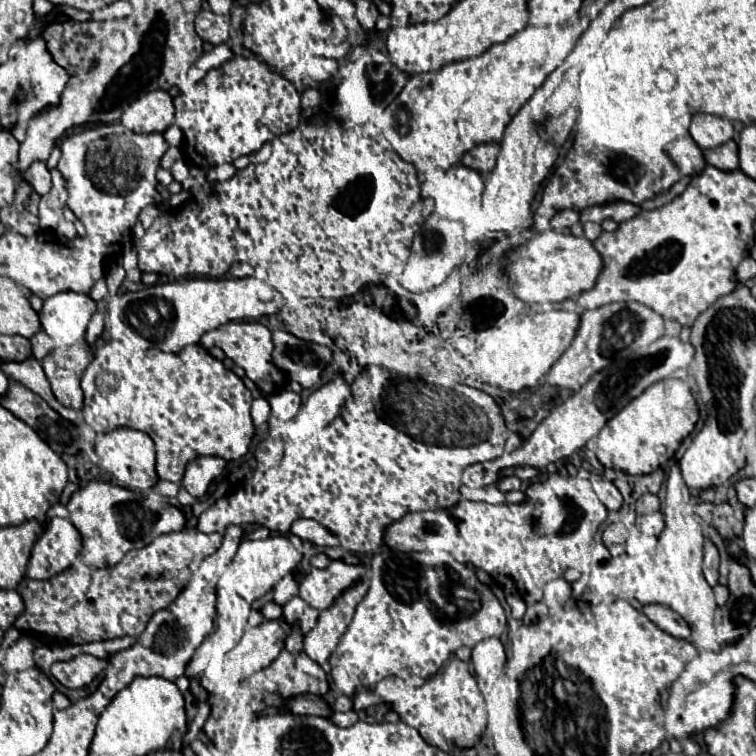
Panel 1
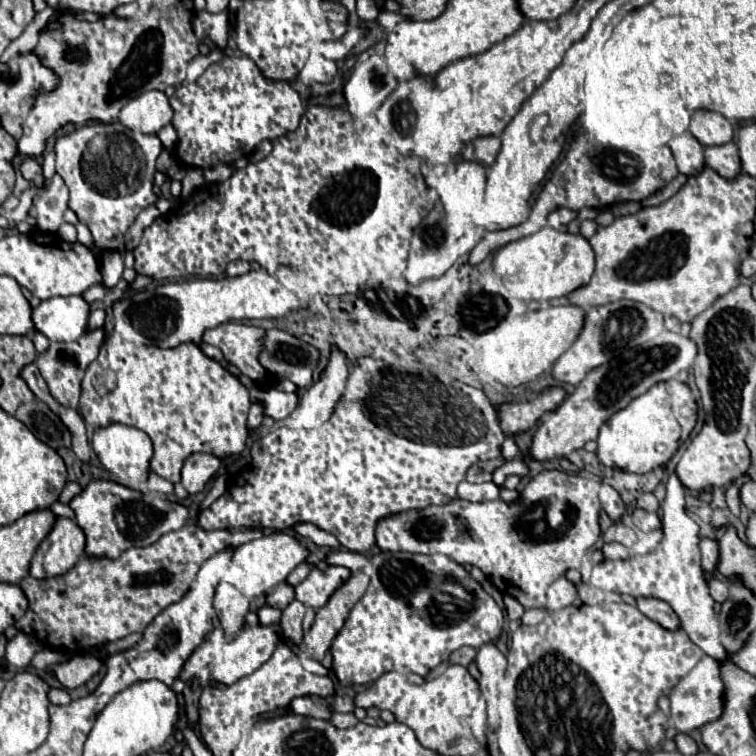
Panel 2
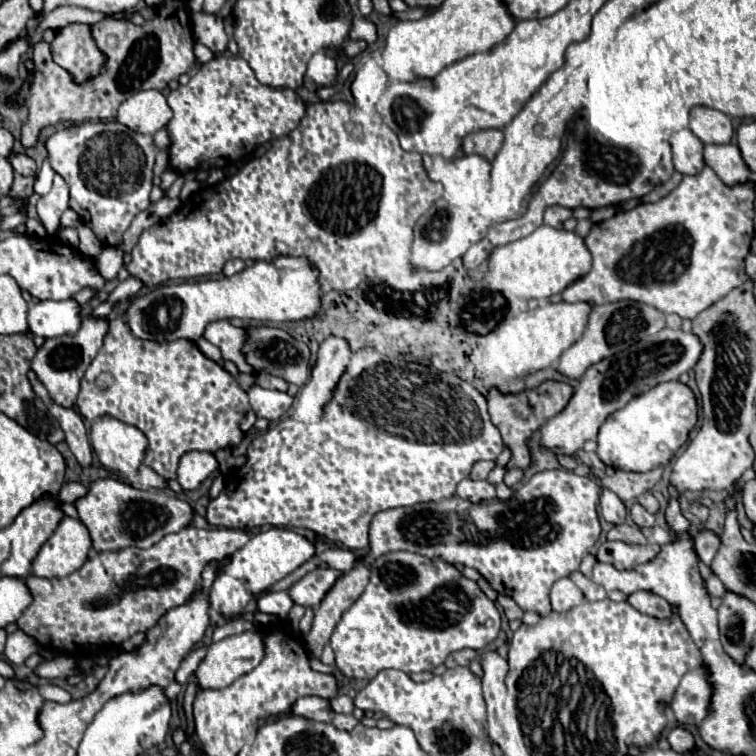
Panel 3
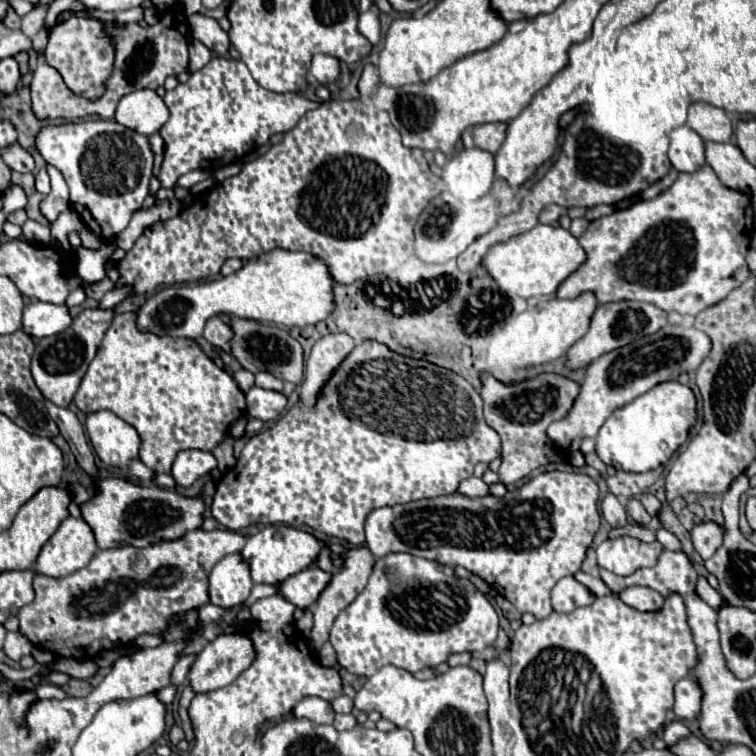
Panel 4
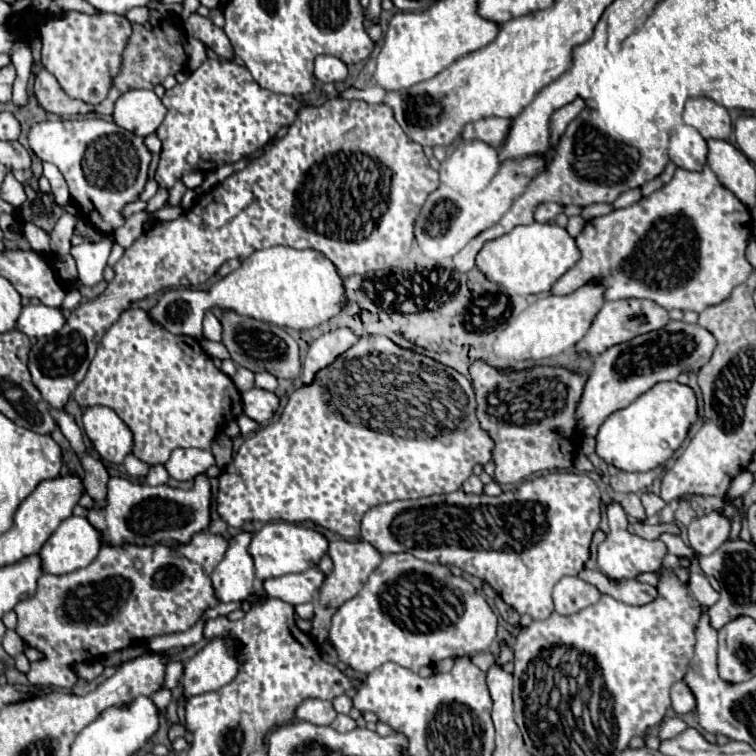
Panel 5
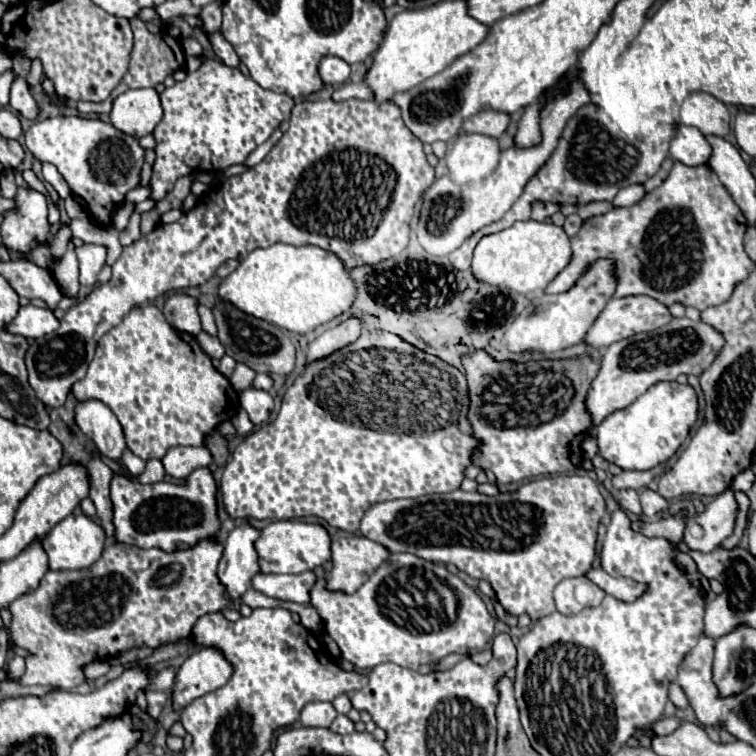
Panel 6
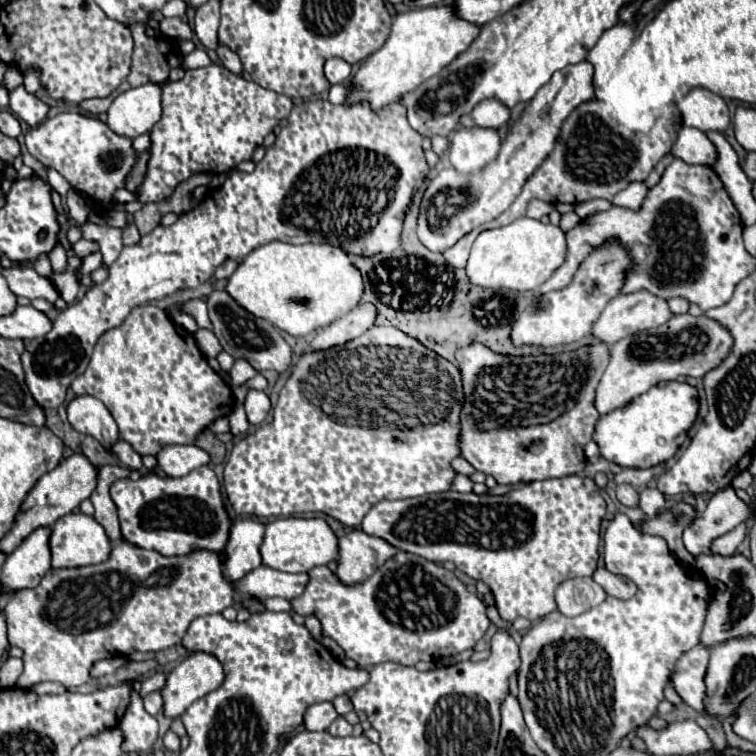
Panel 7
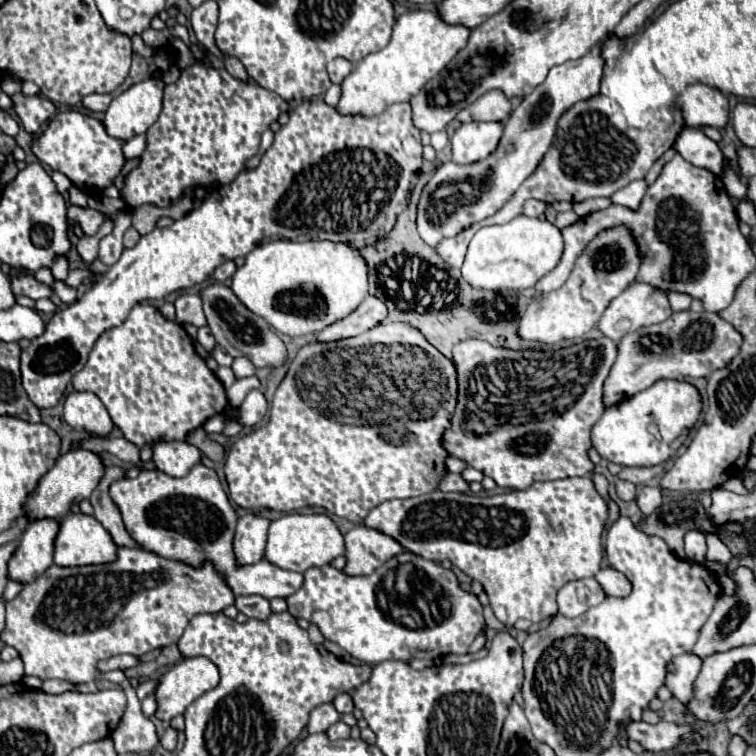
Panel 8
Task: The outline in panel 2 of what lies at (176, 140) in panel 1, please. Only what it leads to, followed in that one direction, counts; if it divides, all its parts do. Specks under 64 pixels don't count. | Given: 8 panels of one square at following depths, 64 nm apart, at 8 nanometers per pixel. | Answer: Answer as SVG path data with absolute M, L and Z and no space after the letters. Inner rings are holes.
M172 124L164 126L156 136L158 136L158 140L162 142L162 146L164 146L166 150L174 150L178 136L176 136L176 130L174 130L174 126L172 126Z

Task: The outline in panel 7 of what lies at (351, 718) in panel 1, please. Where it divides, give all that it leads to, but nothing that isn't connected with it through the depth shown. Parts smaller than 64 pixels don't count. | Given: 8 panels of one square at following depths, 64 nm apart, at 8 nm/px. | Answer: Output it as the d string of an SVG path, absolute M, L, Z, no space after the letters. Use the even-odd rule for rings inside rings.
M338 716L338 718L332 722L332 726L328 728L328 732L330 732L332 736L350 736L350 734L352 734L352 726L350 726L342 716Z

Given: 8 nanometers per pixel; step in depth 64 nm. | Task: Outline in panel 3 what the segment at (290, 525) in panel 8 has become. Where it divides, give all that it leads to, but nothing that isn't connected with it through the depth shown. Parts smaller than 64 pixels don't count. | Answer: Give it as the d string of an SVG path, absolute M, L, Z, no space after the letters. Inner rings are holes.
M270 528L266 532L260 532L248 542L248 576L244 576L244 582L252 594L258 594L274 582L282 580L284 576L292 574L298 566L308 562L314 556L314 552L316 548L308 538L288 528Z

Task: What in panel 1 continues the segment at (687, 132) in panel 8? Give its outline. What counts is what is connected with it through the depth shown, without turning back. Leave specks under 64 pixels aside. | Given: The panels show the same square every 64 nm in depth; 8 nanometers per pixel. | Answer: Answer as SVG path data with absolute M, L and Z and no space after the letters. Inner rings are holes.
M690 134L672 142L670 156L672 156L672 160L676 162L676 166L680 168L680 172L684 176L690 176L690 178L698 176L706 168L704 154L698 148L698 144L692 140Z

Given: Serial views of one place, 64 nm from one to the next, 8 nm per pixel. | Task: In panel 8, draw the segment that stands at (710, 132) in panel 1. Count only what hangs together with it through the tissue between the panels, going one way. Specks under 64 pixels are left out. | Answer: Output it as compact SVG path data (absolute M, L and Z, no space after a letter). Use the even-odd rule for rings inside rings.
M690 84L682 92L682 112L686 126L722 128L728 122L728 98L712 86Z

